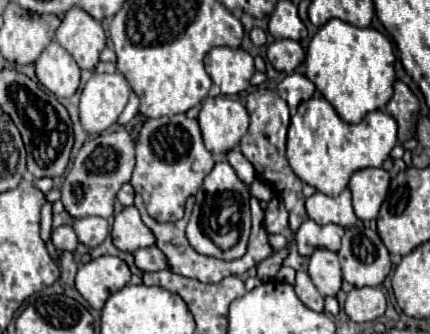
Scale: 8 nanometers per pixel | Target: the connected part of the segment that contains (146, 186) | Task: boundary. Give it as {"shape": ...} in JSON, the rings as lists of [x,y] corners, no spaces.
{"shape":[[[186,114],[146,118],[142,124],[142,130],[138,132],[138,138],[136,138],[136,166],[134,166],[130,184],[144,198],[146,210],[152,218],[156,218],[158,222],[176,222],[184,216],[186,198],[200,190],[202,180],[212,170],[212,166],[214,166],[214,156],[206,150],[206,146],[202,142],[198,120],[186,118]]]}

